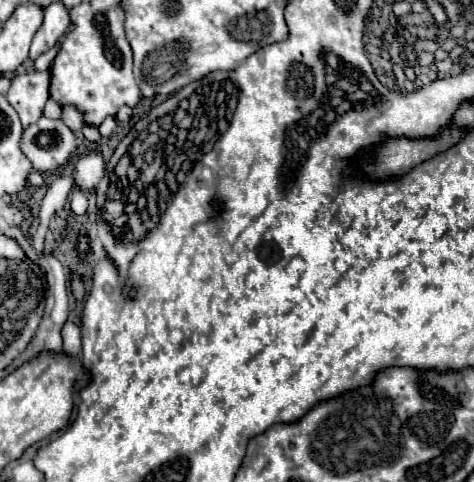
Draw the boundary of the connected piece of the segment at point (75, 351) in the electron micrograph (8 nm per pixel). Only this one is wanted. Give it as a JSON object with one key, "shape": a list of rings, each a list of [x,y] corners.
{"shape":[[[67,321],[63,331],[61,331],[61,335],[63,335],[65,353],[69,357],[79,357],[81,355],[81,331],[79,331],[79,327],[75,323]]]}

